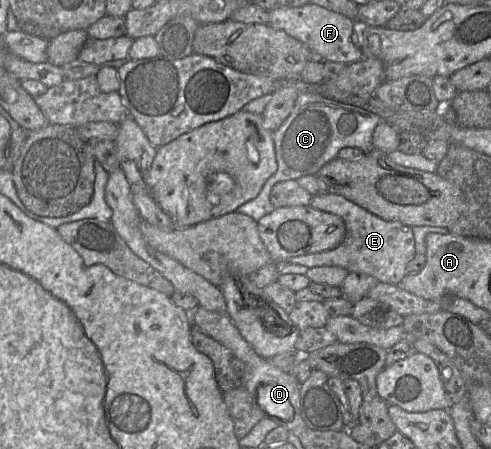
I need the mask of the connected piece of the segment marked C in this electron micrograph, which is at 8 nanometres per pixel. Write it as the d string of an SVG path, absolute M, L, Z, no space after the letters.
M301 86L291 114L273 132L277 171L265 182L257 197L245 202L236 211L258 221L275 209L270 201L270 192L275 184L315 175L326 163L335 159L343 148L353 147L368 153L373 148L374 129L381 121L378 115L363 108L327 99L314 89Z

